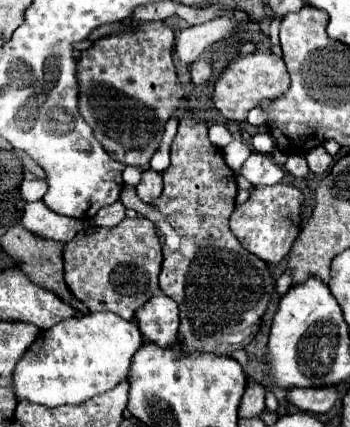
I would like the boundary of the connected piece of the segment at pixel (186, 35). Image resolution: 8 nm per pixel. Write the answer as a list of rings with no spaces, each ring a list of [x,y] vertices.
[[[220,16],[210,22],[180,30],[174,52],[182,64],[190,66],[206,48],[210,48],[214,42],[228,40],[234,32],[236,32],[236,22],[232,18]]]

